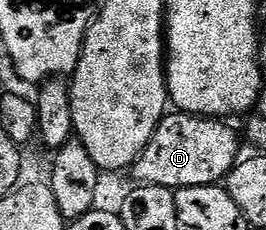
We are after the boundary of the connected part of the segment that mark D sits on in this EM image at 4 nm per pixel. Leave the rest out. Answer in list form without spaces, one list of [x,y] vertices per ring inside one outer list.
[[[168,112],[153,132],[149,144],[135,161],[135,182],[164,186],[170,190],[193,188],[197,184],[219,184],[240,161],[239,138],[226,121],[204,118],[202,114]]]

